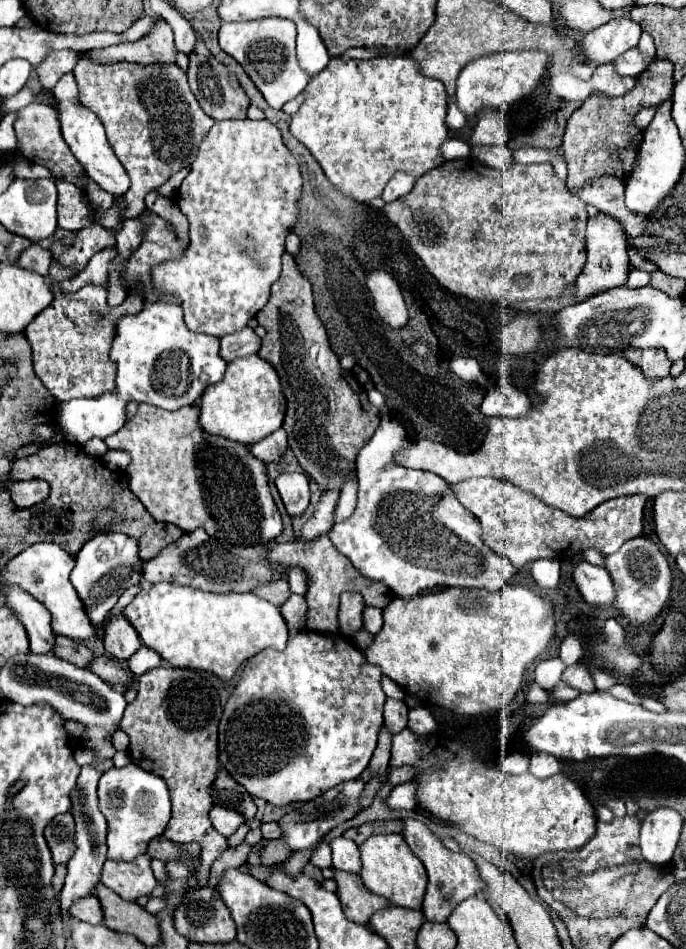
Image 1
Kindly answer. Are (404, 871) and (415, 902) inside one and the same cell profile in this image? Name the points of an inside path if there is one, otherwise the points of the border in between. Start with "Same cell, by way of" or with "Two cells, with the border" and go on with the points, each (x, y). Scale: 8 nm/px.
Same cell, by way of (406, 889)

